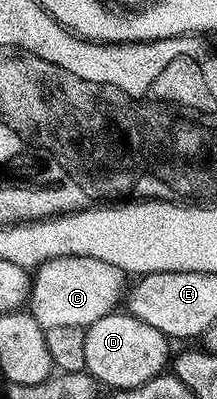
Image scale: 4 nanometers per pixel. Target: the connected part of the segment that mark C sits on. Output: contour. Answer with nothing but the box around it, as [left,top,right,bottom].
[28,256,128,331]

